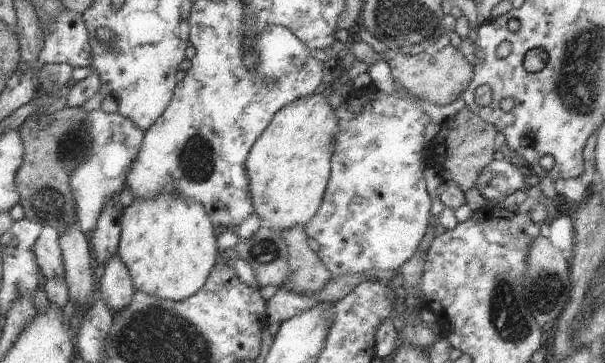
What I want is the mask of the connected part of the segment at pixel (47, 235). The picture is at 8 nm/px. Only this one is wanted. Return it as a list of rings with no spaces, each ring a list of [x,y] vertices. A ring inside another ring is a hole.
[[[43,226],[35,241],[34,255],[43,275],[48,279],[64,278],[62,250],[59,246],[60,233],[52,226]]]

